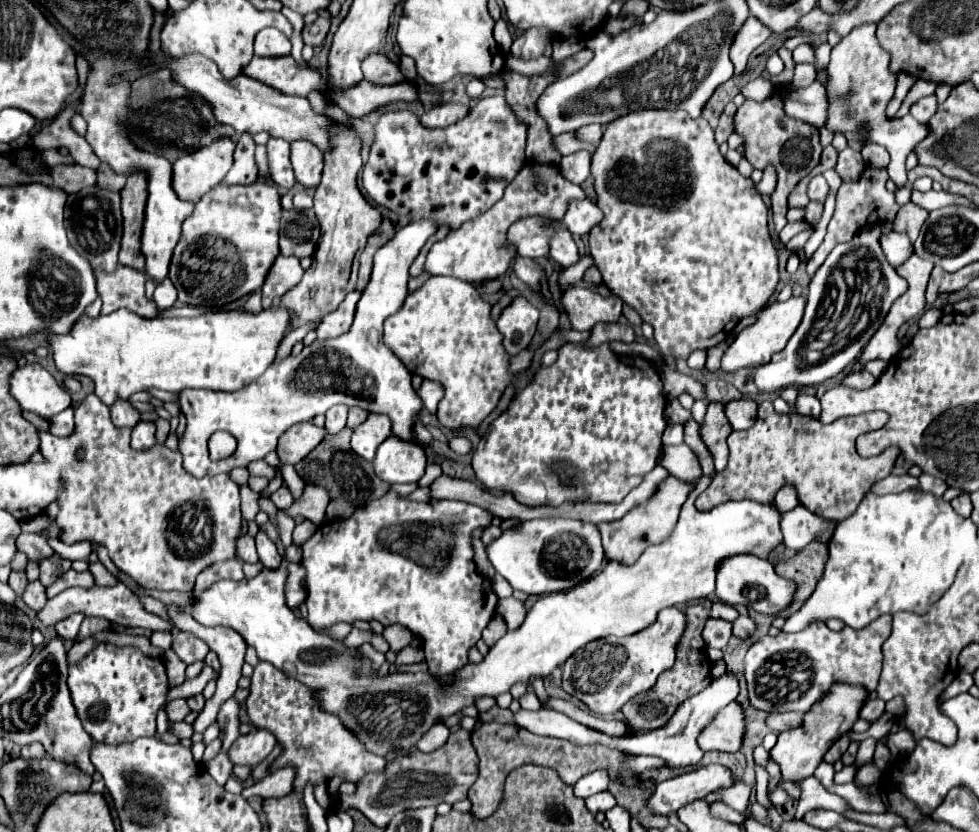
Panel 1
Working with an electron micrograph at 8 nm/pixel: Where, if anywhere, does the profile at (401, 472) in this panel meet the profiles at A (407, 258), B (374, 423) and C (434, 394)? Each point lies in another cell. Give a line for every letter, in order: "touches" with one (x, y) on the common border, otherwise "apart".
A: touches (402, 437)
B: touches (378, 445)
C: apart

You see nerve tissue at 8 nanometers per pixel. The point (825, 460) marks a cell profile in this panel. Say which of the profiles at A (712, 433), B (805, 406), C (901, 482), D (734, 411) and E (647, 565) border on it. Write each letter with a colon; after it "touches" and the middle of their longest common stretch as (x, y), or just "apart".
A: touches (728, 453)
B: touches (808, 416)
C: touches (877, 481)
D: touches (753, 422)
E: touches (724, 503)

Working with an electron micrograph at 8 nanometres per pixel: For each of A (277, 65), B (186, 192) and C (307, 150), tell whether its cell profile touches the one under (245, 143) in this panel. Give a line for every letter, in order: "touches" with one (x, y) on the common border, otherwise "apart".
A: apart
B: touches (233, 160)
C: apart

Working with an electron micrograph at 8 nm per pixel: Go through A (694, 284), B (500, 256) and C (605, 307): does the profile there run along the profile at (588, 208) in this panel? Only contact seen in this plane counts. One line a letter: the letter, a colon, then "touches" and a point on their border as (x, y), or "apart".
A: touches (601, 218)
B: touches (568, 205)
C: apart

